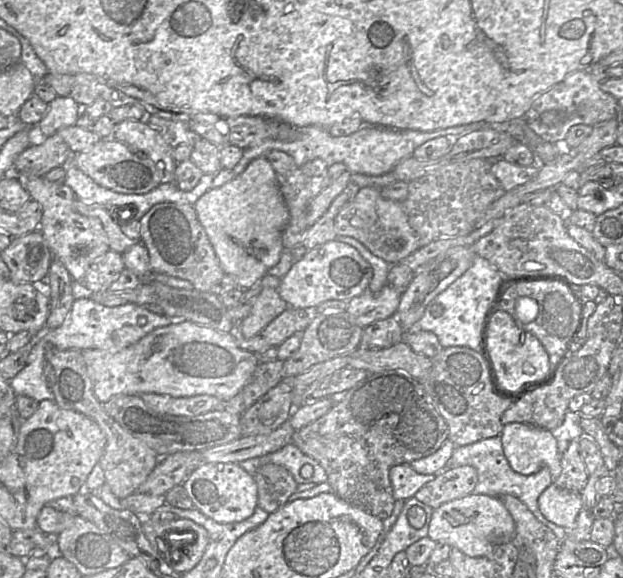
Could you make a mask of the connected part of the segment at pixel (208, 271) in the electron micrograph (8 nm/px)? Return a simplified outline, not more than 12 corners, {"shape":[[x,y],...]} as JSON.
{"shape":[[193,205],[140,219],[151,272],[210,292],[224,271]]}

